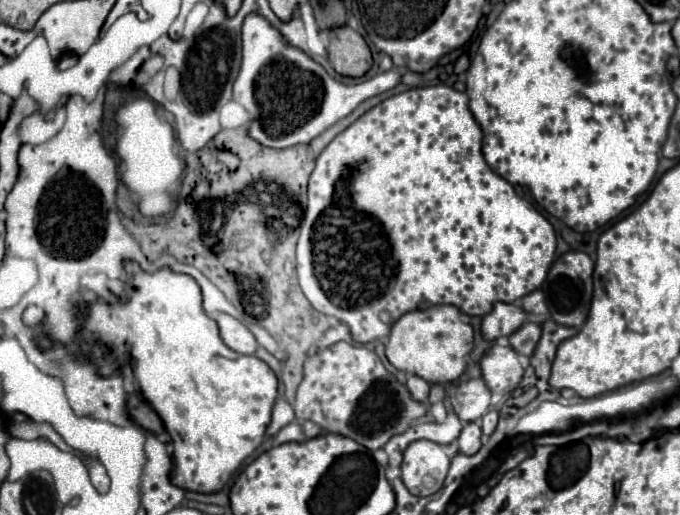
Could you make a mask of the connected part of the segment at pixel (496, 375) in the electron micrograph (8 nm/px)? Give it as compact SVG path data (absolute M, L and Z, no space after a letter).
M493 344L479 360L479 366L481 376L493 394L503 394L515 388L523 378L523 366L519 364L517 352L511 350L511 346L503 348Z

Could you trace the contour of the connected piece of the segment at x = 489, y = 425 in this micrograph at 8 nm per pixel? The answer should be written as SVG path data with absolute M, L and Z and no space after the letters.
M489 410L485 416L483 416L483 424L481 424L481 430L483 430L483 434L493 434L493 430L495 430L495 426L497 426L497 418L499 418L499 414L495 412L495 410Z

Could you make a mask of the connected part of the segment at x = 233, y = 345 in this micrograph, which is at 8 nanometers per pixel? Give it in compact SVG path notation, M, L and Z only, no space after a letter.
M225 312L217 314L217 324L219 324L219 332L221 332L223 342L231 350L235 350L239 354L255 354L257 340L245 324L241 324L237 318L233 318Z

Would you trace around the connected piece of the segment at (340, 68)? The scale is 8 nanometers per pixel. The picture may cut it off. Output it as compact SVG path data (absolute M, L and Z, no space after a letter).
M351 26L329 30L329 62L341 76L363 76L371 66L371 50L363 36Z

